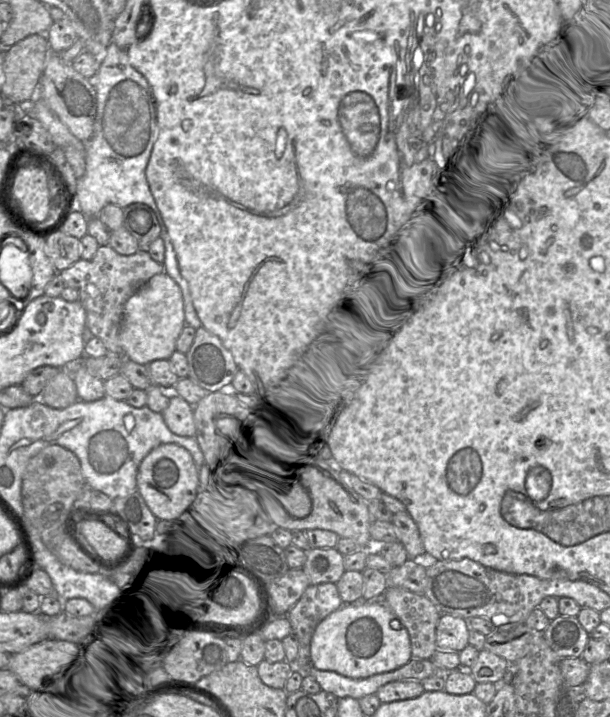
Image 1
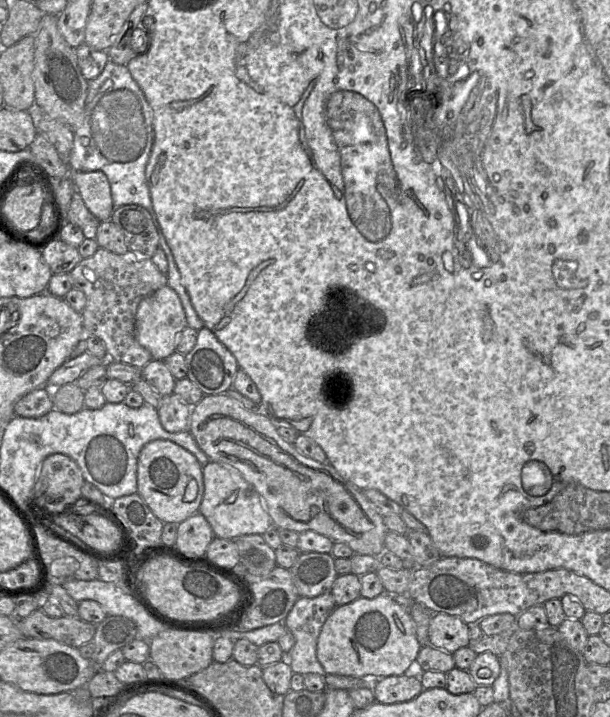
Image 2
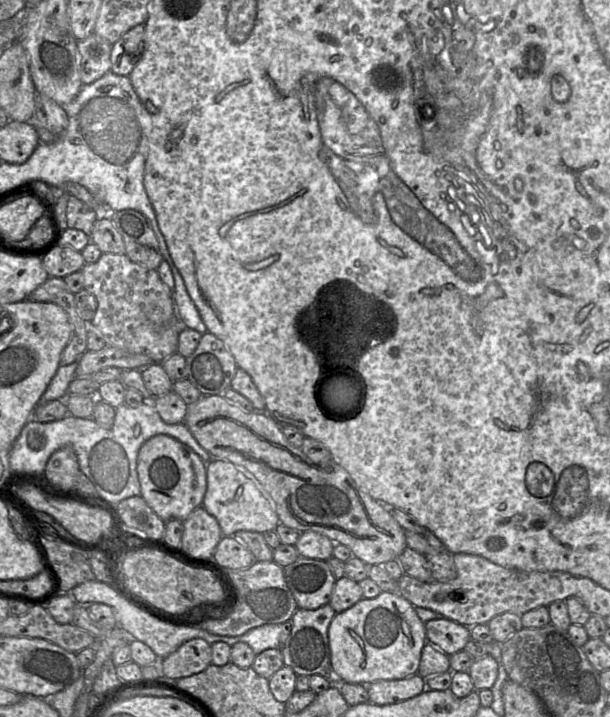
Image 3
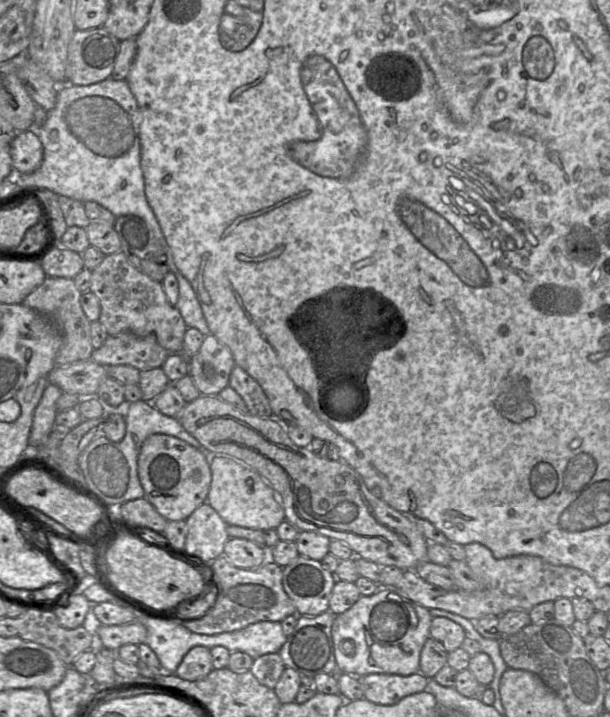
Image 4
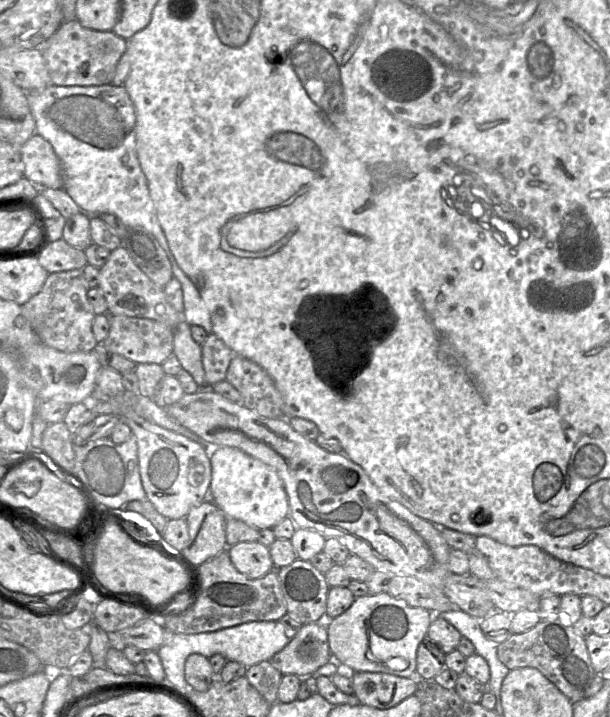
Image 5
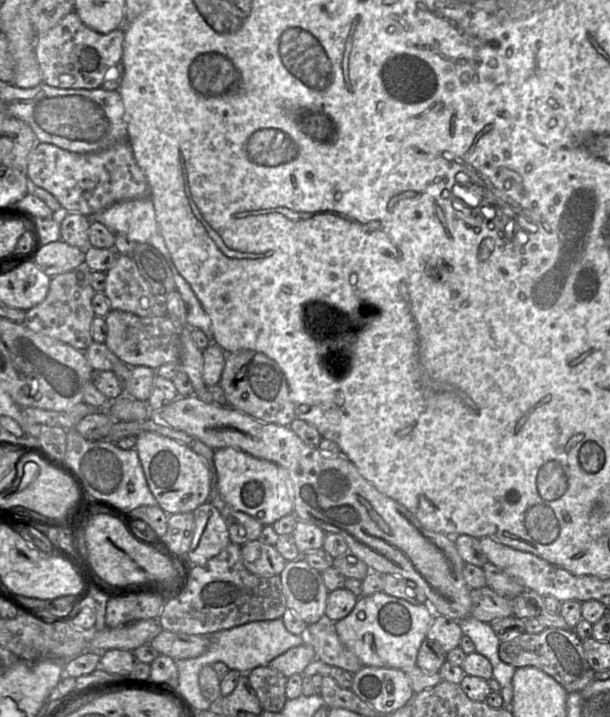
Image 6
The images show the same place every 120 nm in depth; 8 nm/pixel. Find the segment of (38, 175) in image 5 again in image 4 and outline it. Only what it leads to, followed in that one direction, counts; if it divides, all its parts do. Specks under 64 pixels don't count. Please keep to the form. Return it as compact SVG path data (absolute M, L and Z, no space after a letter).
M33 128L17 132L11 142L10 154L14 171L28 174L41 166L43 145Z

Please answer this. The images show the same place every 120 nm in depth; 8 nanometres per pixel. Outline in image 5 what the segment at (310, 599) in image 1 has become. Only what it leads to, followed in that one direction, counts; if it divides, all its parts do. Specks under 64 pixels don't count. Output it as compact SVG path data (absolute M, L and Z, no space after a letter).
M326 620L301 626L289 643L271 658L282 673L306 678L331 661Z

